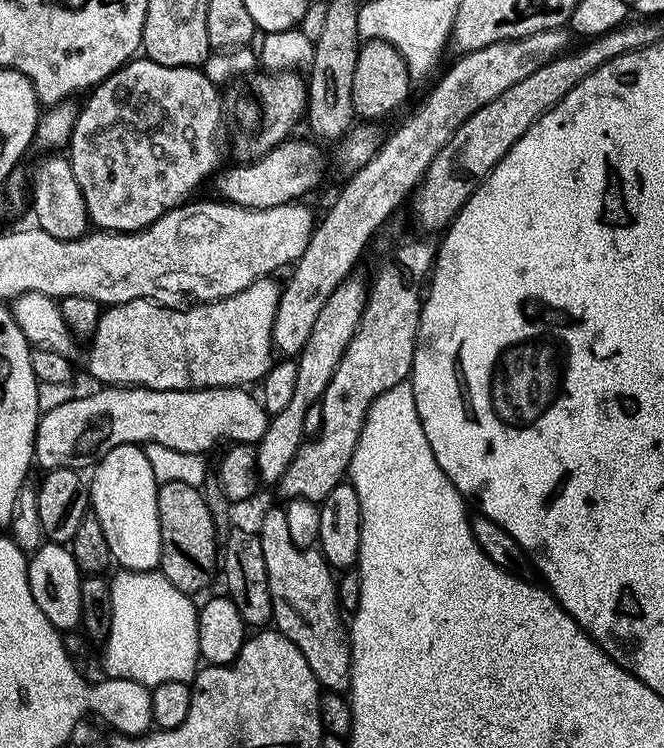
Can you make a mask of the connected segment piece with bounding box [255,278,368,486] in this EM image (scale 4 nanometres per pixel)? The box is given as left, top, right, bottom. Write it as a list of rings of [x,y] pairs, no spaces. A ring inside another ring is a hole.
[[[357,278],[343,280],[326,298],[322,310],[318,310],[318,318],[314,321],[314,330],[310,330],[310,338],[306,338],[306,346],[300,351],[295,361],[298,382],[294,382],[294,395],[284,409],[270,417],[266,432],[262,435],[256,449],[256,474],[272,486],[279,485],[286,474],[286,466],[294,462],[294,454],[304,445],[306,435],[303,427],[310,406],[319,404],[324,399],[326,386],[330,386],[330,378],[334,378],[334,370],[338,370],[338,362],[342,362],[342,354],[346,354],[346,346],[358,328],[358,322],[364,313],[364,304],[368,301],[368,288]]]

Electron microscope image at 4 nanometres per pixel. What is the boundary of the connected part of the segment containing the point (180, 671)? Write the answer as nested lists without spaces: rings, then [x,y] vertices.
[[[159,570],[153,571],[117,571],[116,577],[111,577],[112,585],[112,625],[106,640],[103,641],[104,647],[104,668],[109,677],[118,680],[133,680],[144,685],[151,690],[156,688],[162,682],[182,682],[183,680],[191,681],[198,671],[198,661],[200,660],[200,647],[198,646],[198,622],[196,621],[197,605],[192,605],[193,597],[187,592],[178,590],[165,578]]]

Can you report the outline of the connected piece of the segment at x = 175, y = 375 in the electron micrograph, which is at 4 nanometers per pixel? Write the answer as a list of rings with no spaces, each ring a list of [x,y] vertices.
[[[261,278],[222,300],[193,303],[193,308],[164,307],[152,300],[134,300],[105,307],[90,337],[88,372],[101,385],[136,385],[158,391],[252,386],[263,381],[274,363],[272,327],[280,302],[281,285]]]

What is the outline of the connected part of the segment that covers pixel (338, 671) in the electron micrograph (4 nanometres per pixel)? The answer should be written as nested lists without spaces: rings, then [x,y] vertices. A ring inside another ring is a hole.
[[[277,506],[265,514],[260,528],[258,527],[258,535],[262,544],[264,562],[266,562],[273,604],[272,622],[275,629],[298,646],[298,650],[306,658],[310,670],[313,670],[321,687],[334,693],[345,693],[351,687],[352,652],[345,625],[344,628],[342,626],[343,617],[338,602],[337,583],[331,565],[327,564],[319,549],[302,549],[295,546],[290,536],[290,529],[287,528],[283,507]]]

